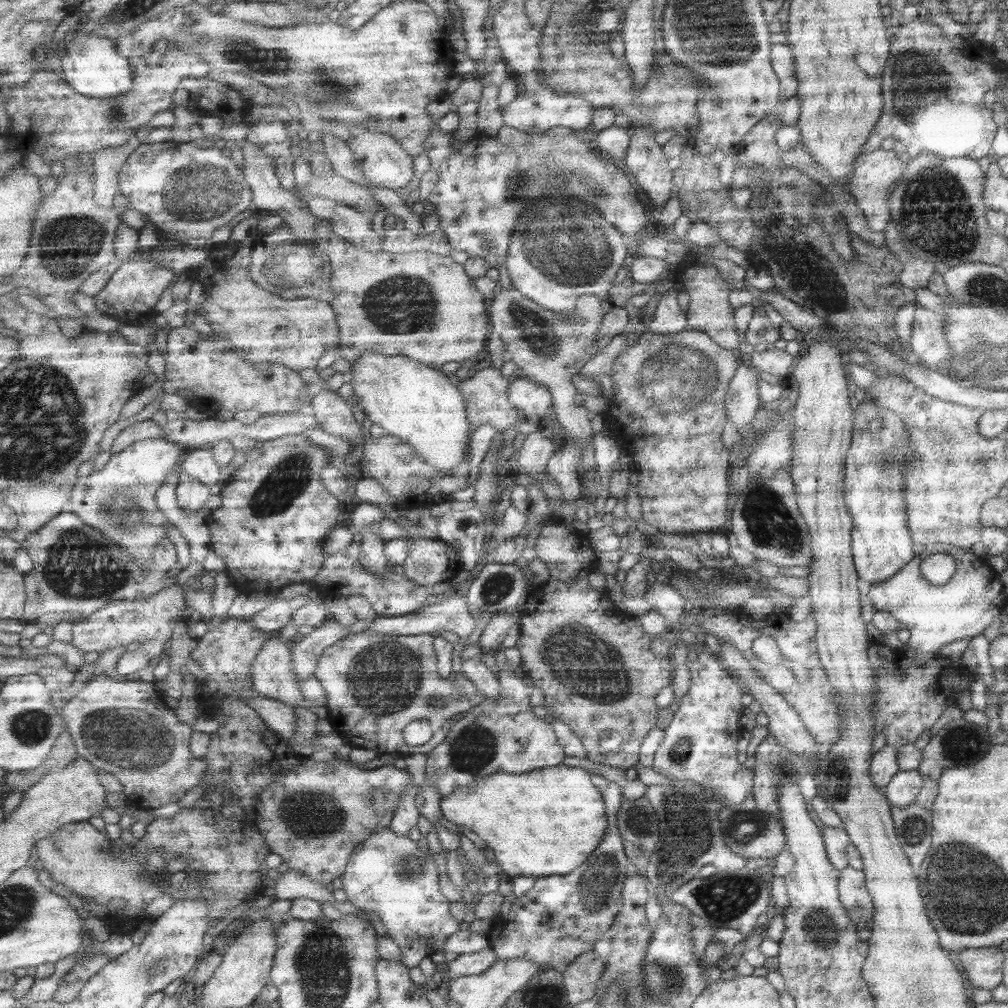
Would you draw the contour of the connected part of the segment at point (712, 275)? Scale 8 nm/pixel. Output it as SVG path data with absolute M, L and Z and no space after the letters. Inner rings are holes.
M719 242L719 244L709 246L709 248L697 248L695 254L689 252L687 264L691 264L691 270L683 272L683 276L685 276L685 280L683 280L685 282L685 290L691 296L691 306L689 306L689 312L687 312L689 330L707 332L719 346L723 346L729 352L737 352L737 346L741 342L739 342L739 336L737 336L737 330L735 330L735 324L733 324L733 310L729 306L731 286L723 280L721 272L715 266L709 264L709 260L717 260L717 258L731 260L733 264L737 264L737 266L741 266L745 270L749 268L747 254L745 252L737 252L735 248L727 246L725 242Z

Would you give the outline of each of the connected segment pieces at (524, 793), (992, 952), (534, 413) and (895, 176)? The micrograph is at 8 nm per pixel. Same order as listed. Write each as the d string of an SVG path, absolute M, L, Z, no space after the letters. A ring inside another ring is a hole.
M563 764L525 774L491 774L479 784L473 784L471 788L459 790L451 798L445 798L441 802L441 810L449 822L473 830L487 844L487 848L495 852L495 860L501 864L503 872L509 878L569 876L597 852L611 828L611 820L607 816L607 802L595 786L593 774L583 768L569 768Z
M973 948L957 954L959 968L963 970L971 988L993 990L1003 980L1003 950L999 948Z
M521 374L511 378L509 396L511 396L511 402L515 404L515 408L521 410L523 418L527 418L531 422L535 418L545 418L545 416L553 414L553 410L555 410L551 390L529 378L523 378Z
M881 148L877 150L871 150L871 152L863 152L855 158L853 162L853 168L851 168L851 176L849 176L849 182L847 182L847 192L849 196L855 200L857 204L857 210L861 210L865 222L867 222L867 228L871 232L883 232L889 224L889 212L887 212L887 202L889 202L889 186L895 184L899 178L901 178L901 170L903 170L903 164L901 164L901 156L897 156L893 150L885 152Z

